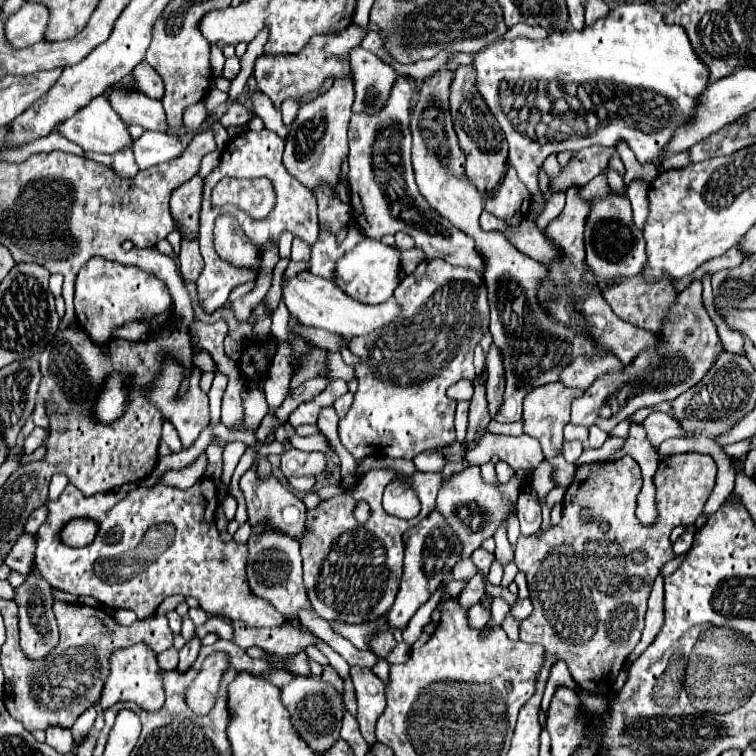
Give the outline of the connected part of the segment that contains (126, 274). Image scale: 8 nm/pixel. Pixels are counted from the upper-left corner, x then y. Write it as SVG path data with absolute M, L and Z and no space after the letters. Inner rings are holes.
M92 257L92 261L84 263L76 277L74 305L78 325L90 335L92 343L100 347L102 353L108 357L108 343L112 341L112 333L116 327L124 323L154 319L162 313L168 313L172 307L172 297L166 285L154 275L138 267L108 261L104 257Z

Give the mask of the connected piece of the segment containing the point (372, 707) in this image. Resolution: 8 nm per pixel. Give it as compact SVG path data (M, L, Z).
M358 665L350 667L350 677L358 701L356 719L360 723L362 737L368 741L368 745L372 745L376 743L374 737L376 717L380 717L380 713L384 711L384 683L370 669L362 669Z

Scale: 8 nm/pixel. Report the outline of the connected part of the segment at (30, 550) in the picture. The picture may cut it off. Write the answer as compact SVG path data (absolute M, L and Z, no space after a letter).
M22 535L20 541L16 541L16 545L12 547L12 553L8 553L6 565L8 565L10 569L22 573L24 577L30 575L34 565L36 541L38 541L38 535Z

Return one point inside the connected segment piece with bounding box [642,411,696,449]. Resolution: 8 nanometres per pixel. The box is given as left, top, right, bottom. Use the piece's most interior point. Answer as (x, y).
(659, 427)

